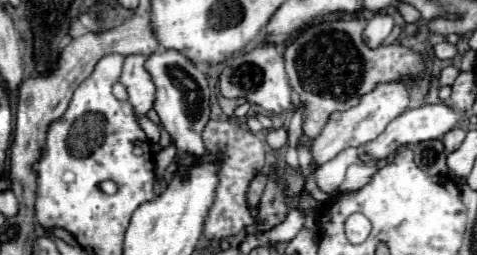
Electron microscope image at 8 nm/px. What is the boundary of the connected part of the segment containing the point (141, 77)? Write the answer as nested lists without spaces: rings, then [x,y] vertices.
[[[145,55],[125,57],[125,65],[119,81],[127,89],[127,95],[129,95],[127,101],[131,103],[141,129],[145,131],[151,143],[159,143],[159,137],[161,137],[159,125],[153,123],[149,117],[149,111],[153,109],[153,101],[155,101],[155,89],[153,89],[153,79],[145,69]]]

